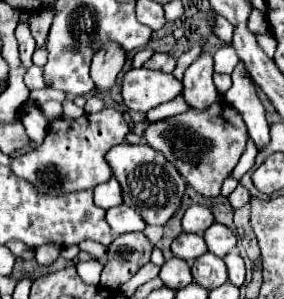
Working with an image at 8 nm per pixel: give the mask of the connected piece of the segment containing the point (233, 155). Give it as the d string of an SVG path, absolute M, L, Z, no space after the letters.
M215 104L205 112L187 110L169 120L149 124L145 130L145 140L151 148L159 150L179 170L179 174L183 174L195 192L201 196L217 196L221 192L223 180L237 166L245 150L247 128L235 108L229 104Z

